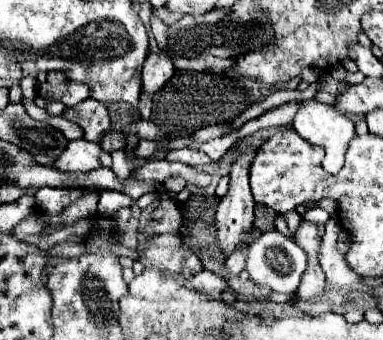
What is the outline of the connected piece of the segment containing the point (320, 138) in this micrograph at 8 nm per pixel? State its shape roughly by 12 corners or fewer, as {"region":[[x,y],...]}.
{"region":[[316,98],[300,104],[292,128],[326,150],[322,166],[338,174],[354,122]]}

